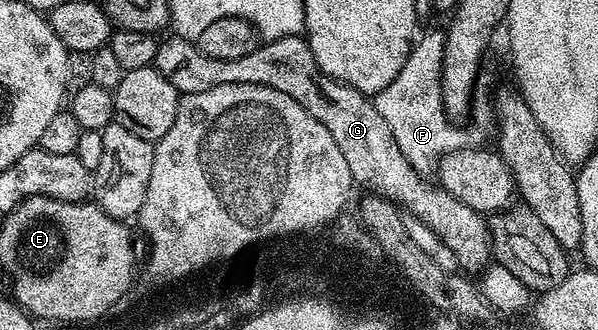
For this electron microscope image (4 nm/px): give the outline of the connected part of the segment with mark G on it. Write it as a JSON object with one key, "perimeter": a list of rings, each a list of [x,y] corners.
{"perimeter":[[[169,35],[166,41],[158,44],[152,66],[181,95],[211,91],[211,87],[223,87],[227,83],[262,85],[283,91],[283,95],[291,95],[307,115],[319,119],[319,123],[331,131],[331,139],[335,139],[339,151],[343,151],[343,159],[347,159],[347,167],[358,186],[366,185],[370,194],[388,197],[406,210],[409,208],[409,213],[431,229],[439,242],[453,252],[458,268],[466,274],[480,274],[490,264],[493,244],[486,218],[440,186],[425,181],[427,179],[399,151],[391,127],[387,127],[387,119],[379,115],[376,104],[355,87],[322,73],[304,36],[266,41],[258,44],[251,55],[228,61],[211,59],[186,37]]]}

